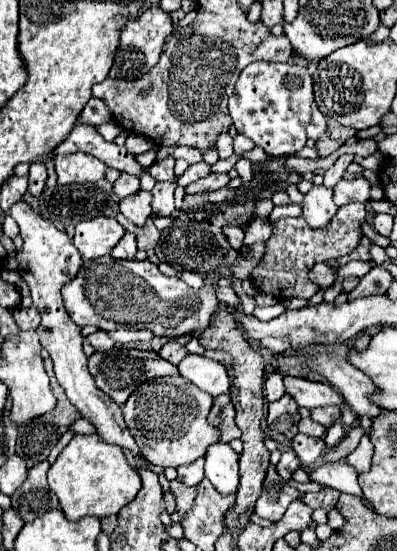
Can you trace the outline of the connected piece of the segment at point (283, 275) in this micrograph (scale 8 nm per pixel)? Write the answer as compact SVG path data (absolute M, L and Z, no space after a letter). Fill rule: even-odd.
M351 203L343 205L337 215L331 219L327 227L311 229L303 215L299 217L283 217L273 225L273 233L265 243L265 253L259 261L259 265L251 273L253 285L263 291L271 293L277 299L289 299L289 297L301 297L311 299L317 293L317 287L309 281L309 271L318 262L326 262L337 259L343 255L349 255L361 241L363 231L361 225L367 221L367 211L363 203Z

